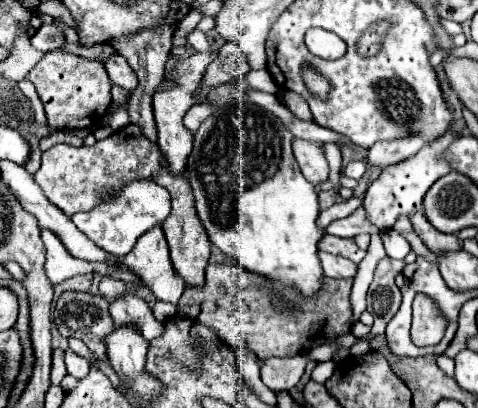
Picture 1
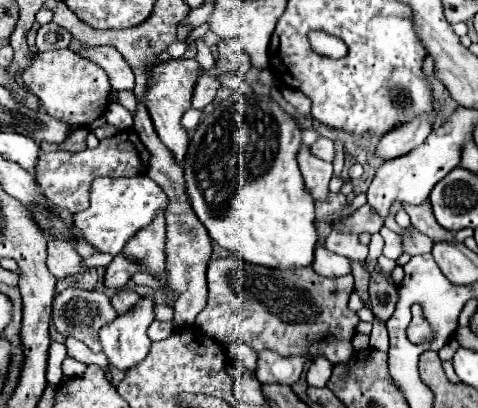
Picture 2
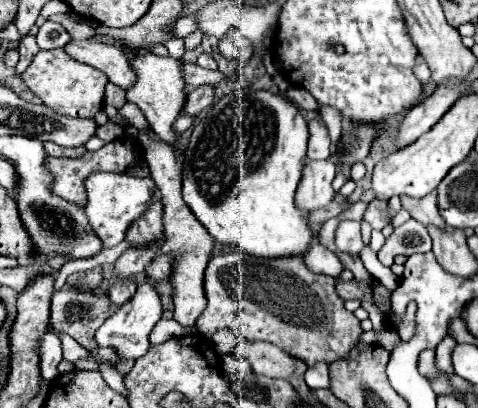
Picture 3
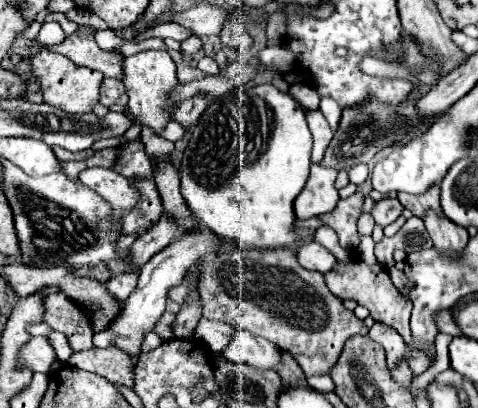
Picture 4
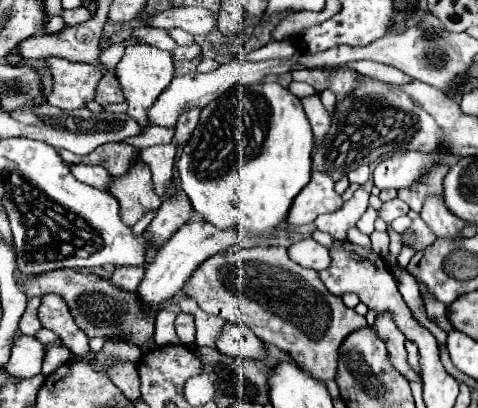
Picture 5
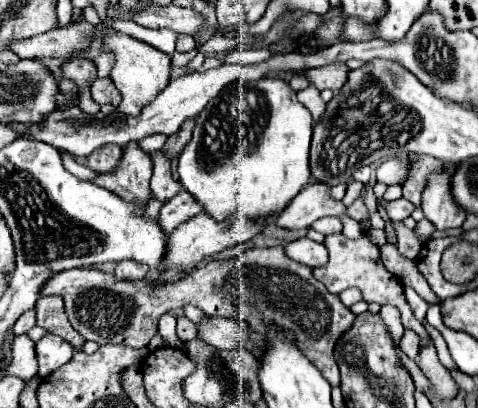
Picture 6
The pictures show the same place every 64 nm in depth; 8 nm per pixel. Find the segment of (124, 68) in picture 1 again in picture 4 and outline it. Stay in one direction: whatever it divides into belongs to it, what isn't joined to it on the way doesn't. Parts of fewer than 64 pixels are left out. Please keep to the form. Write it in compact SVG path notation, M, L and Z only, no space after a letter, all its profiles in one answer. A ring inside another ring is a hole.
M82 26L76 34L68 36L62 44L54 46L54 52L60 52L64 56L68 56L74 64L92 68L92 70L100 70L106 78L116 78L122 80L124 78L124 56L120 52L114 50L102 50L94 36L88 34L94 28Z

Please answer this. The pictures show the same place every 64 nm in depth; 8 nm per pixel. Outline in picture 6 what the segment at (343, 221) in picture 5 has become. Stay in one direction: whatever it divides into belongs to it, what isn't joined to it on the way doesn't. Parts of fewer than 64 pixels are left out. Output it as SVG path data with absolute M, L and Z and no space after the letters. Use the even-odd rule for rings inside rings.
M360 194L348 208L346 208L346 216L354 218L354 220L364 220L368 216L366 204L364 204L364 194ZM324 216L324 218L316 220L312 224L312 228L326 234L326 236L328 234L338 234L338 232L342 232L342 218L340 216Z

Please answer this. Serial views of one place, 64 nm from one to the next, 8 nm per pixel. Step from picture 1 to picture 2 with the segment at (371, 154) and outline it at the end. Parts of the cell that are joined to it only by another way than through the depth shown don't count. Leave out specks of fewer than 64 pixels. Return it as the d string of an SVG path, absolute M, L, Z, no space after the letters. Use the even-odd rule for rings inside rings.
M432 118L412 120L412 124L404 124L404 128L396 128L396 132L390 132L388 136L384 136L374 156L380 158L382 162L404 156L414 148L418 148L430 132L432 132Z

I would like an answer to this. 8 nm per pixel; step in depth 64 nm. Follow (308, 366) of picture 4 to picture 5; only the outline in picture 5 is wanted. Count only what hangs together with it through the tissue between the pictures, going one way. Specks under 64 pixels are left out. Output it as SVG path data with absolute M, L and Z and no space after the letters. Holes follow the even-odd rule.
M282 246L216 254L196 268L184 292L196 298L204 312L232 324L246 324L258 338L288 352L298 366L318 380L332 380L336 376L340 344L348 334L366 326L364 316L346 308L342 298L324 288L316 270L292 262Z

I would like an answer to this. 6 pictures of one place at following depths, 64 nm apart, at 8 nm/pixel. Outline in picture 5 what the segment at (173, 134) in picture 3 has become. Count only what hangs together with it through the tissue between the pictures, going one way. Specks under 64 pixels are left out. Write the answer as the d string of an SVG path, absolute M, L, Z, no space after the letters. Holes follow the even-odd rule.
M136 44L128 46L122 60L116 66L116 76L120 80L122 92L128 102L128 116L132 116L142 128L150 124L148 108L156 102L156 98L168 88L168 84L174 78L174 62L172 54L166 50L160 50L150 44Z

